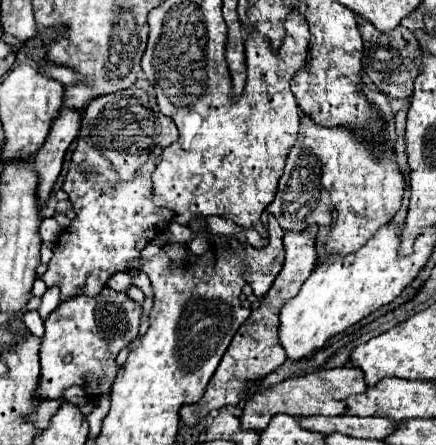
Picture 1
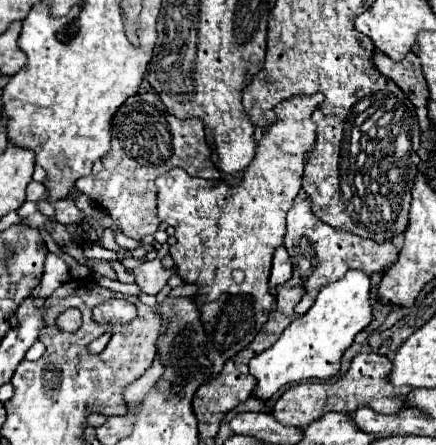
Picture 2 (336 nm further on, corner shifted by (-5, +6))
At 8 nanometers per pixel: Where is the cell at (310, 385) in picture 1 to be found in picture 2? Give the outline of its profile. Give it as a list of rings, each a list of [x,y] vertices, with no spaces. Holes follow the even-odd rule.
[[[357,354],[351,360],[351,366],[345,376],[341,376],[335,382],[301,382],[283,392],[283,396],[273,406],[273,418],[277,418],[285,426],[297,426],[303,428],[307,422],[313,422],[313,418],[321,418],[325,412],[345,412],[351,414],[351,410],[357,410],[359,406],[367,406],[381,414],[395,414],[405,404],[405,394],[411,392],[411,388],[397,388],[387,382],[387,374],[391,370],[389,358],[381,354]]]

